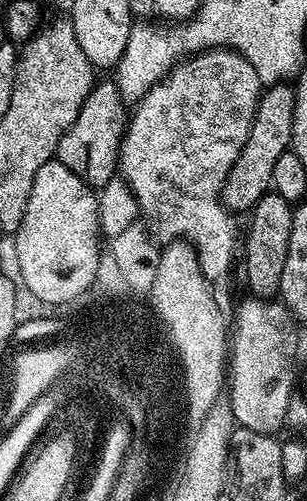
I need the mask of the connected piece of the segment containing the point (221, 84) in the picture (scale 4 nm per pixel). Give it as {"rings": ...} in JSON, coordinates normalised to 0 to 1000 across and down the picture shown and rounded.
{"rings":[[[730,98],[658,102],[593,118],[534,158],[515,162],[508,170],[456,198],[443,212],[436,212],[446,216],[440,216],[436,222],[430,216],[427,228],[417,232],[407,271],[394,277],[388,349],[391,355],[420,367],[423,381],[430,381],[433,391],[446,395],[450,419],[463,429],[476,459],[508,483],[531,489],[580,481],[619,485],[651,525],[655,543],[664,555],[681,561],[694,561],[687,557],[720,561],[736,555],[736,549],[720,541],[720,535],[739,529],[739,515],[733,515],[733,429],[739,431],[739,417],[717,399],[720,379],[733,365],[733,359],[720,353],[720,341],[746,341],[765,329],[765,321],[779,313],[779,305],[792,297],[792,289],[811,271],[818,242],[831,234],[831,218],[837,216],[840,202],[850,200],[853,180],[857,168],[844,162],[831,138],[818,138],[818,122],[805,122],[779,106]]]}

